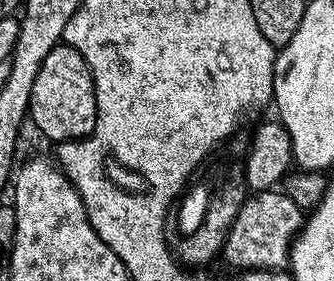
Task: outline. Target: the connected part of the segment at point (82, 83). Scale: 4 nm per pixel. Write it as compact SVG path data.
M59 43L52 51L48 51L48 59L40 63L40 71L36 71L36 83L32 83L30 96L29 120L50 141L73 143L85 139L96 127L96 95L94 80L90 74L88 63L68 44Z

